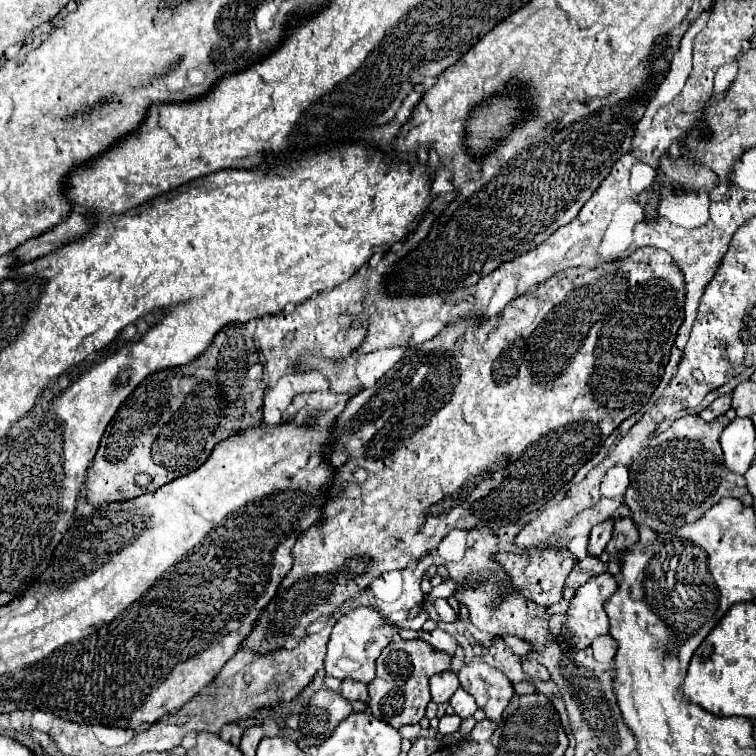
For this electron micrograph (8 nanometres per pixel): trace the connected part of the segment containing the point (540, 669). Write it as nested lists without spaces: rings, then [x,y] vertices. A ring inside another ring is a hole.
[[[523,660],[523,672],[529,674],[533,680],[549,680],[549,672],[543,664],[533,660]]]

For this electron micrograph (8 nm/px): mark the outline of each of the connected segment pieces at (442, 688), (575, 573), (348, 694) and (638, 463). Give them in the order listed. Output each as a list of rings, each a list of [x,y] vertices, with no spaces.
[[[447,670],[447,672],[441,672],[441,674],[433,676],[433,680],[429,682],[429,686],[431,686],[431,698],[433,698],[433,702],[441,704],[441,702],[451,700],[451,696],[455,694],[455,690],[461,684],[459,684],[457,674],[451,672],[451,670]]]
[[[595,556],[583,558],[579,564],[573,566],[571,574],[567,576],[565,590],[563,590],[563,598],[565,598],[565,600],[571,600],[573,594],[577,592],[577,588],[579,588],[581,584],[585,584],[585,580],[589,580],[589,578],[593,578],[595,574],[601,574],[601,572],[605,572],[605,570],[607,570],[607,566],[605,566],[599,558],[595,558]]]
[[[345,680],[345,682],[341,682],[341,696],[345,700],[349,700],[349,702],[359,700],[359,702],[367,704],[367,700],[369,700],[369,696],[367,696],[367,684],[355,682],[355,680]]]
[[[689,414],[675,420],[663,434],[651,438],[629,468],[631,484],[625,494],[625,502],[633,510],[633,522],[637,526],[647,526],[655,532],[681,528],[699,520],[713,502],[725,496],[733,496],[745,506],[753,504],[745,478],[733,476],[723,464],[719,436],[727,424],[727,416],[705,422],[703,418]]]

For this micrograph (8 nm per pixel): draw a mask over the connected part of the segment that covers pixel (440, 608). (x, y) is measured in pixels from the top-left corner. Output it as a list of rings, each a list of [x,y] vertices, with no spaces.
[[[445,598],[435,600],[435,602],[433,602],[433,606],[435,606],[435,610],[437,610],[437,614],[439,614],[439,618],[441,618],[443,622],[453,624],[453,622],[457,620],[457,612],[455,612],[455,610],[449,606],[449,602],[447,602]]]

